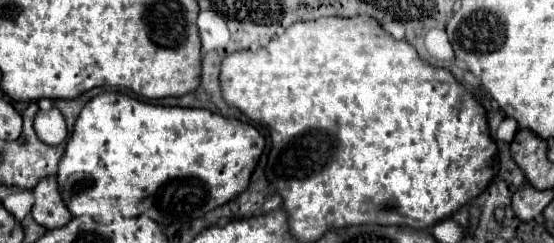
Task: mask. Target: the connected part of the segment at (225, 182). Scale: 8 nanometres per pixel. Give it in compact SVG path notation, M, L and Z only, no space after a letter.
M105 90L84 105L58 165L58 191L74 217L88 215L98 223L116 217L148 215L166 227L174 221L192 221L228 203L248 187L250 175L264 151L264 137L248 123L228 119L208 109L160 107L140 103L120 91Z

